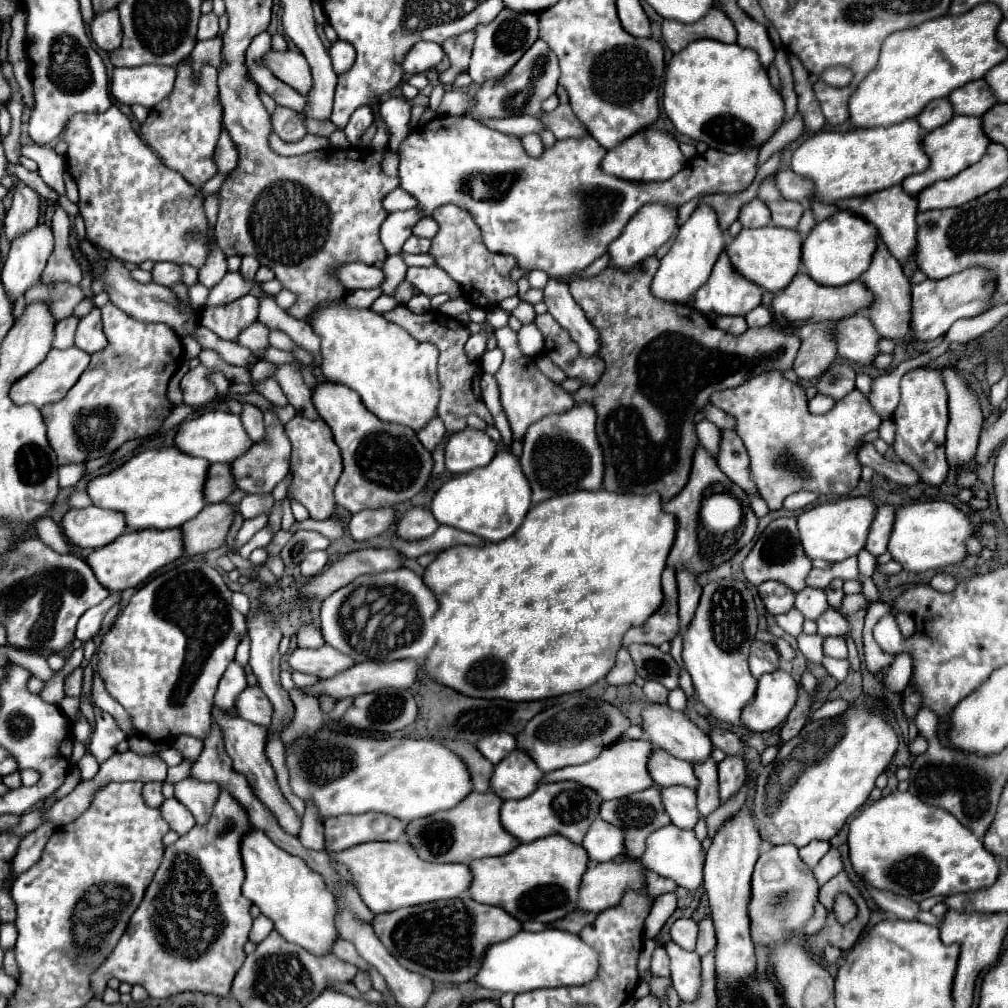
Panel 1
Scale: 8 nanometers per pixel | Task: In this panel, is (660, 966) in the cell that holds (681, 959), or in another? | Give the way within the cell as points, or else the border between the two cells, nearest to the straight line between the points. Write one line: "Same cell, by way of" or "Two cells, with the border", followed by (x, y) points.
Two cells, with the border (661, 945), (666, 949), (667, 955), (669, 956), (671, 962), (671, 977)

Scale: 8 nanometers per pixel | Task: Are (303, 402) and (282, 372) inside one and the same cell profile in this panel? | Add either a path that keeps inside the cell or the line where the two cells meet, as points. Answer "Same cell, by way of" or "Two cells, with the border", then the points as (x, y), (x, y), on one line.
Same cell, by way of (291, 387)

